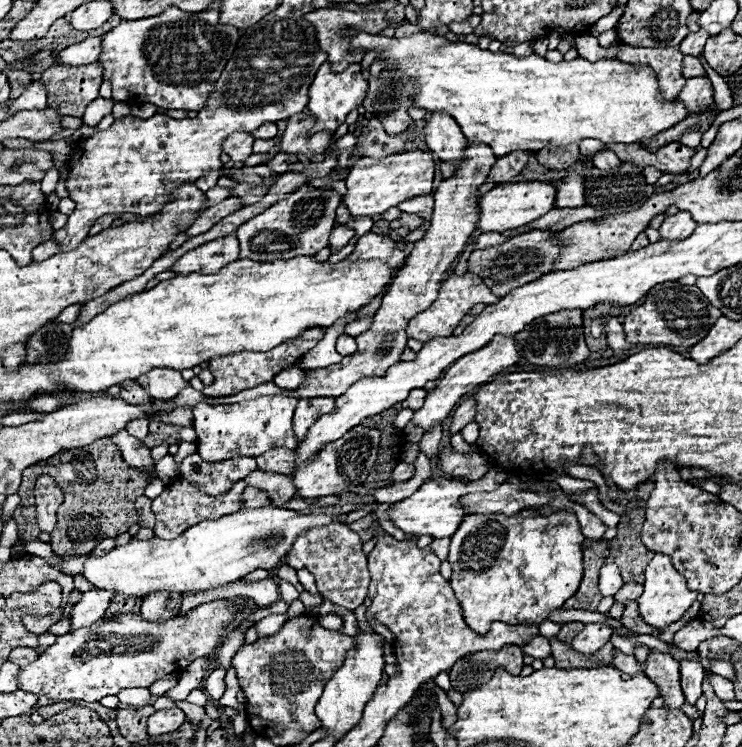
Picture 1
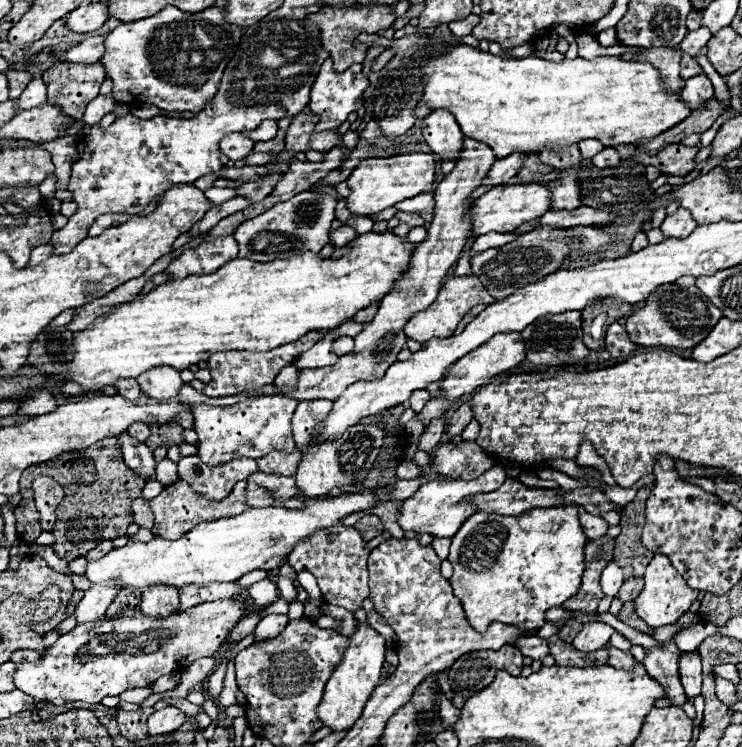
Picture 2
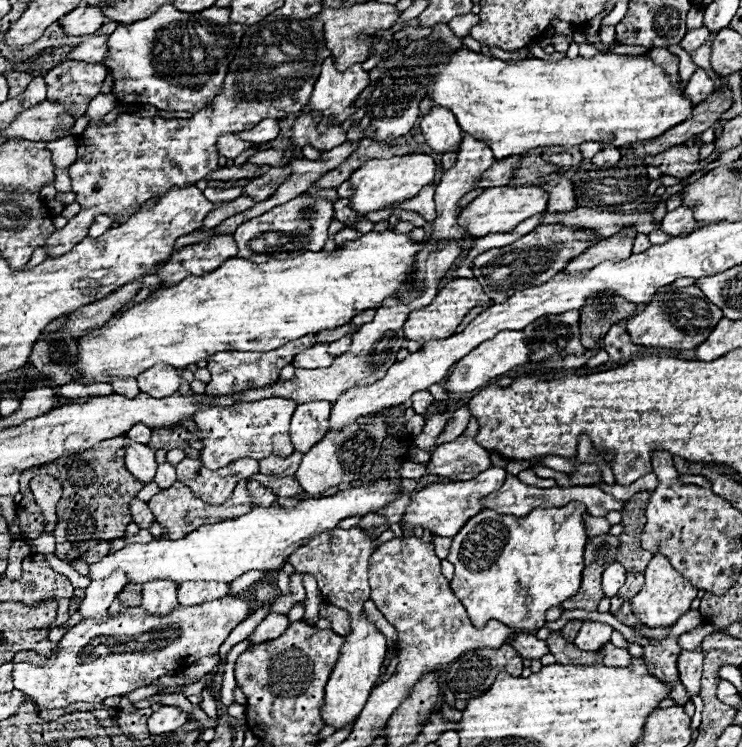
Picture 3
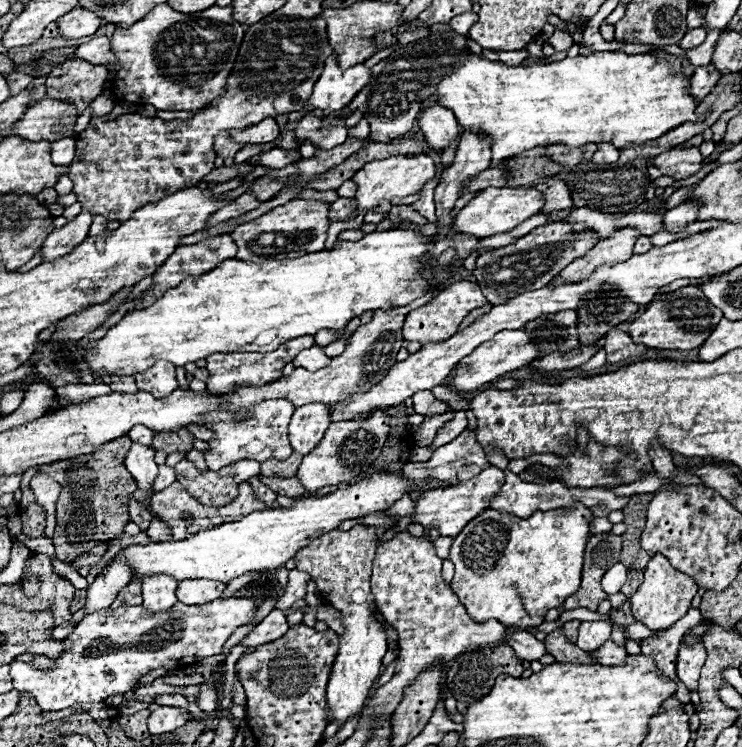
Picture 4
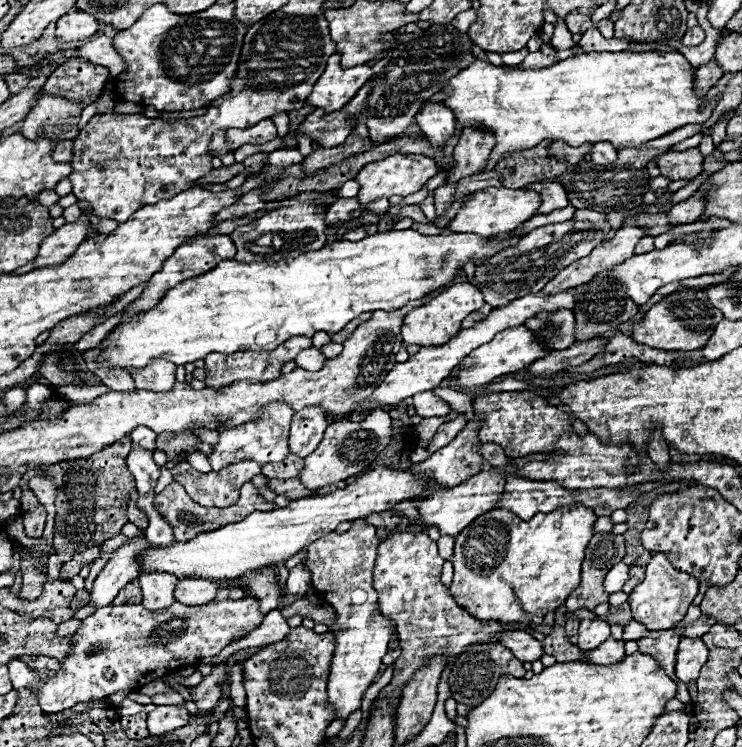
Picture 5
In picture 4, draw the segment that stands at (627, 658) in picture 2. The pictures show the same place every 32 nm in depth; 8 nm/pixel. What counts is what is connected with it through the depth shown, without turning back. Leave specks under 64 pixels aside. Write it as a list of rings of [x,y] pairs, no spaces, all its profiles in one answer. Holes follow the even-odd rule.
[[[606,640],[598,650],[592,652],[594,662],[596,664],[604,664],[604,666],[620,666],[626,662],[626,648],[620,644],[614,644],[612,640]]]

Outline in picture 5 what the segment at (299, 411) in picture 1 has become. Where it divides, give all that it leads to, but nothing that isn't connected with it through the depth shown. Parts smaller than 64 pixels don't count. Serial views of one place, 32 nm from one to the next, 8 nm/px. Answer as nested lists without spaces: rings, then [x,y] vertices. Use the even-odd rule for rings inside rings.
[[[308,406],[294,414],[290,428],[290,452],[296,456],[308,456],[318,448],[324,430],[328,428],[324,412],[316,406]]]

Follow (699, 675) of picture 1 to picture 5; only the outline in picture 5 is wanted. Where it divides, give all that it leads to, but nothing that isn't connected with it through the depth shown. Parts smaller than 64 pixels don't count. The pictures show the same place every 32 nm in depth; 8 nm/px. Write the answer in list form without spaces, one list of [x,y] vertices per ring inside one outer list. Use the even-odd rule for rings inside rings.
[[[682,638],[676,656],[676,676],[680,682],[688,684],[698,678],[700,668],[708,660],[708,648],[700,638]]]

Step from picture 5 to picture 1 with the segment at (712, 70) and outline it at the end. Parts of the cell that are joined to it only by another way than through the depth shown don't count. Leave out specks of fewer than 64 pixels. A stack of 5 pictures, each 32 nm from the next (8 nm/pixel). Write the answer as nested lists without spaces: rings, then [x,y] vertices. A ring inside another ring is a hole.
[[[704,76],[688,78],[684,90],[678,94],[678,100],[686,104],[690,114],[694,112],[704,112],[708,104],[712,102],[712,84]]]

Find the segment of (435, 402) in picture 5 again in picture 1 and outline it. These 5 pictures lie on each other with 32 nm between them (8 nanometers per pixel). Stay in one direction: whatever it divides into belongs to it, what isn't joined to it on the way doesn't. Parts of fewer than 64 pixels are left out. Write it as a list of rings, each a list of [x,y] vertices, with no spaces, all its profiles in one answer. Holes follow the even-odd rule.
[[[416,388],[416,390],[412,390],[410,392],[410,396],[408,396],[408,406],[414,410],[414,408],[422,408],[422,400],[426,400],[426,396],[428,396],[428,392],[424,390],[424,388]]]

